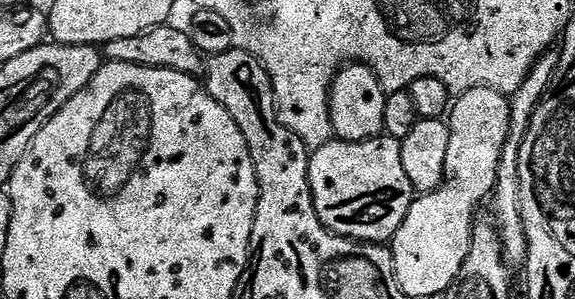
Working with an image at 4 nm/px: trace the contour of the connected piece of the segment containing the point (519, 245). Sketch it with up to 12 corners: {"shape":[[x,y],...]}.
{"shape":[[546,52],[509,98],[509,131],[491,195],[492,221],[510,267],[527,256],[519,148],[558,55]]}

